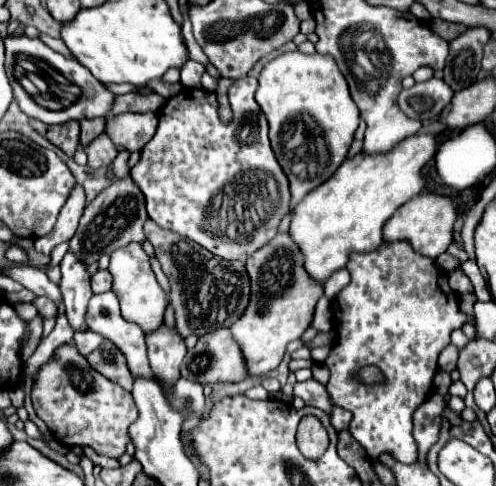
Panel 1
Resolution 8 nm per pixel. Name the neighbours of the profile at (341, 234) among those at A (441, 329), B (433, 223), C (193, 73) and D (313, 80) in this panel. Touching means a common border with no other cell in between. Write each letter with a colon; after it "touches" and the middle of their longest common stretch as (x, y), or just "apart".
A: touches (362, 252)
B: touches (395, 211)
C: apart
D: touches (319, 185)

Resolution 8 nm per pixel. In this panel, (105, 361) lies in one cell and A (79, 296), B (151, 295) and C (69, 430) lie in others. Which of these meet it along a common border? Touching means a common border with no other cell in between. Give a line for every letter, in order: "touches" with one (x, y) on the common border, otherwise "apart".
A: apart
B: apart
C: touches (106, 376)

